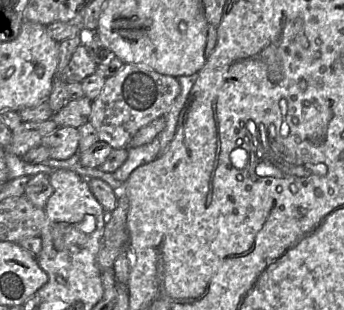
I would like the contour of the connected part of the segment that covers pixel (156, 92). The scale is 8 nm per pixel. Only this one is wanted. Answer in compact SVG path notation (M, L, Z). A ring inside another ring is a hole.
M124 64L114 76L105 79L99 95L91 101L89 121L98 138L113 149L127 148L135 134L159 117L165 117L181 86L176 77L160 74L146 65Z

